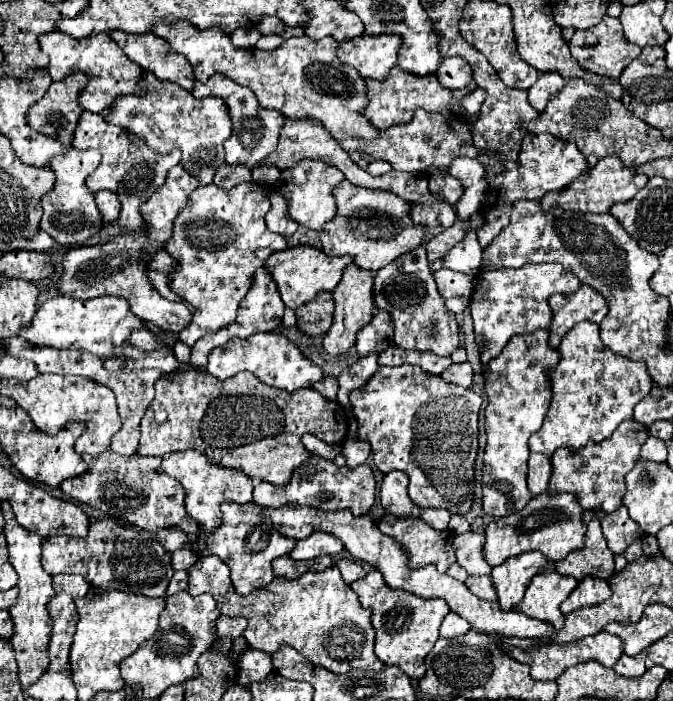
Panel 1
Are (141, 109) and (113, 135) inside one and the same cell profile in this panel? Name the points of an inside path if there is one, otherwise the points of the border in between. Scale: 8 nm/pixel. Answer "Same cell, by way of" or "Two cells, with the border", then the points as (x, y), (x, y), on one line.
Two cells, with the border (111, 107), (111, 113), (107, 117), (110, 123), (128, 128), (134, 135), (143, 138), (151, 150), (156, 150)

